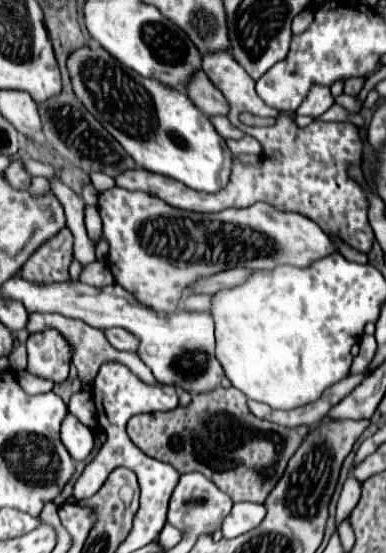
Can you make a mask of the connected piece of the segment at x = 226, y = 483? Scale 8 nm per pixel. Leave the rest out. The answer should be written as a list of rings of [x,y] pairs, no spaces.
[[[216,387],[210,393],[194,395],[188,407],[176,407],[166,413],[142,413],[128,421],[128,437],[146,455],[162,463],[170,463],[178,473],[200,471],[202,475],[210,477],[234,501],[252,501],[252,503],[264,503],[268,499],[268,493],[276,487],[276,481],[280,481],[280,477],[284,475],[290,457],[296,453],[306,435],[308,427],[286,429],[282,425],[254,417],[246,407],[246,395],[234,387]]]

